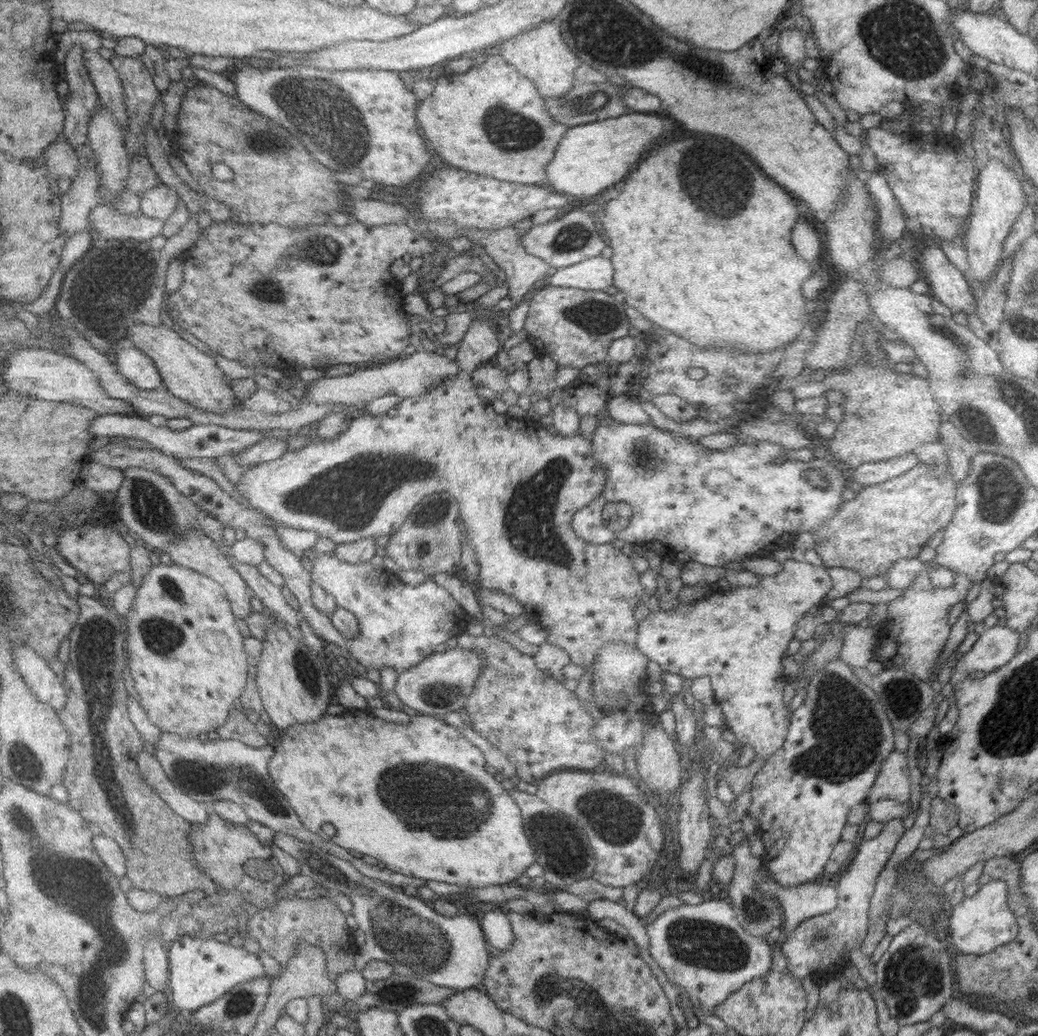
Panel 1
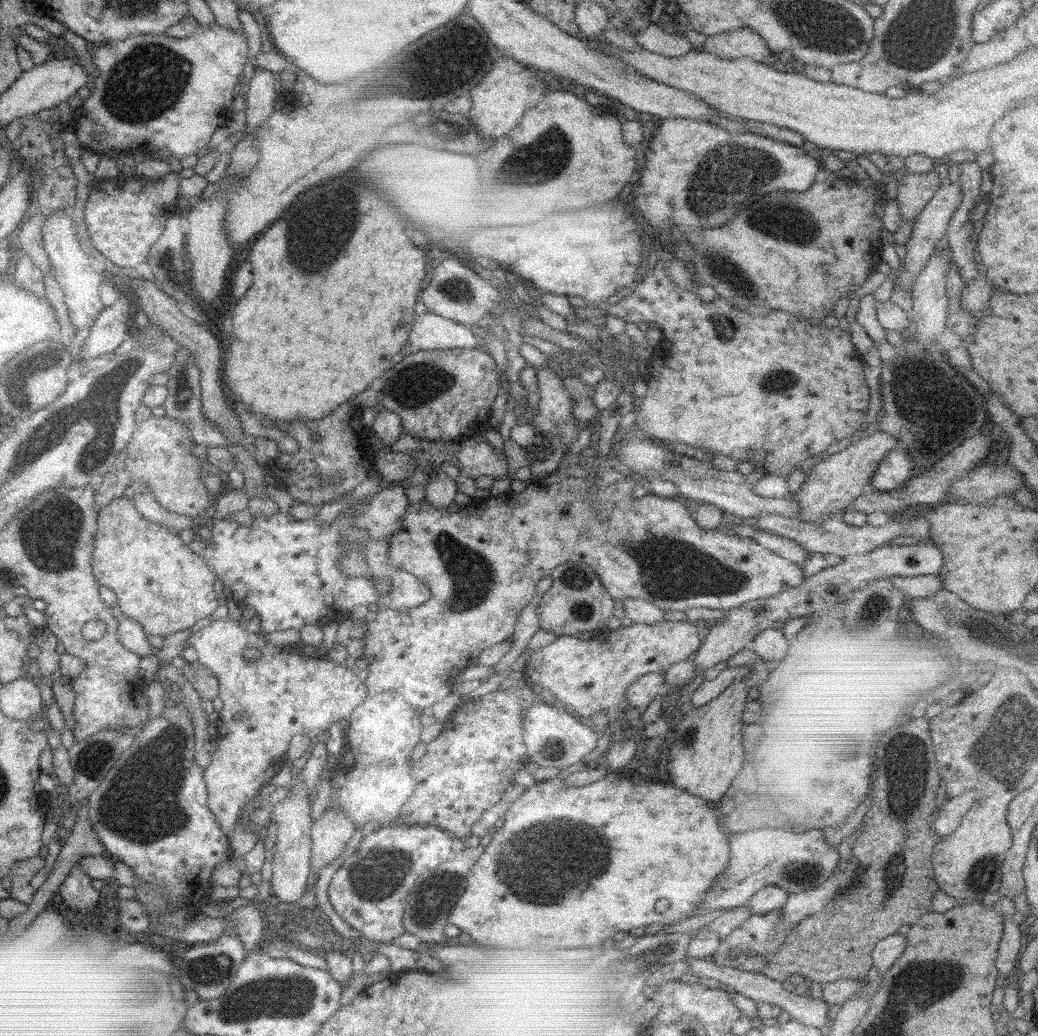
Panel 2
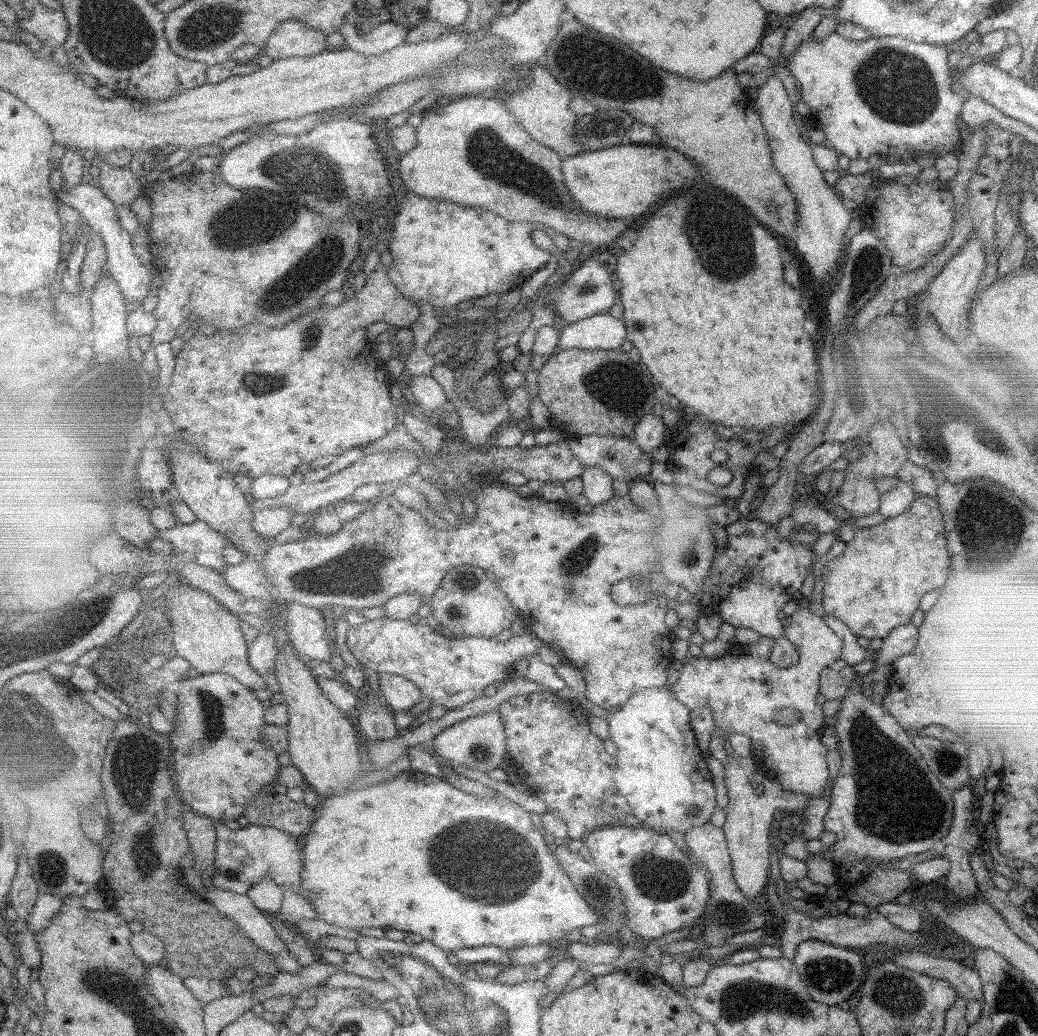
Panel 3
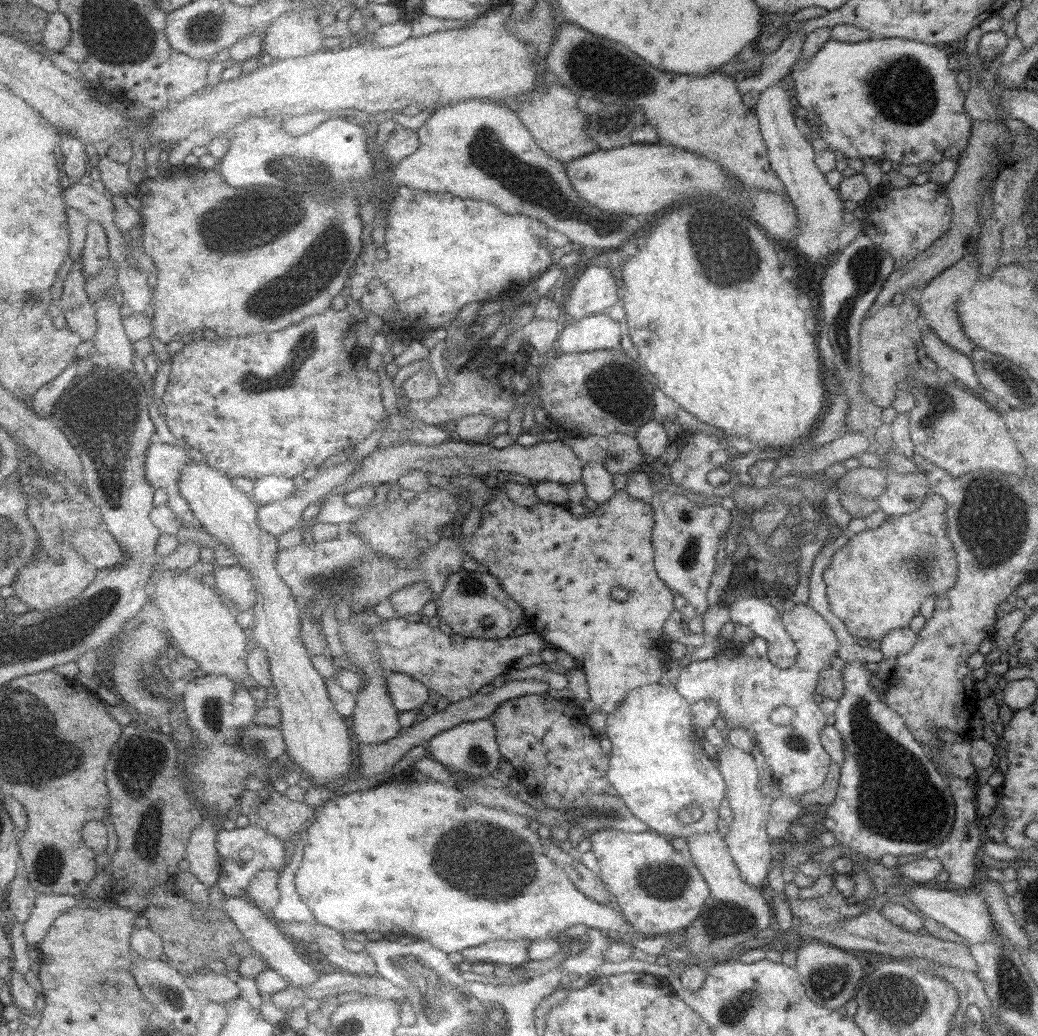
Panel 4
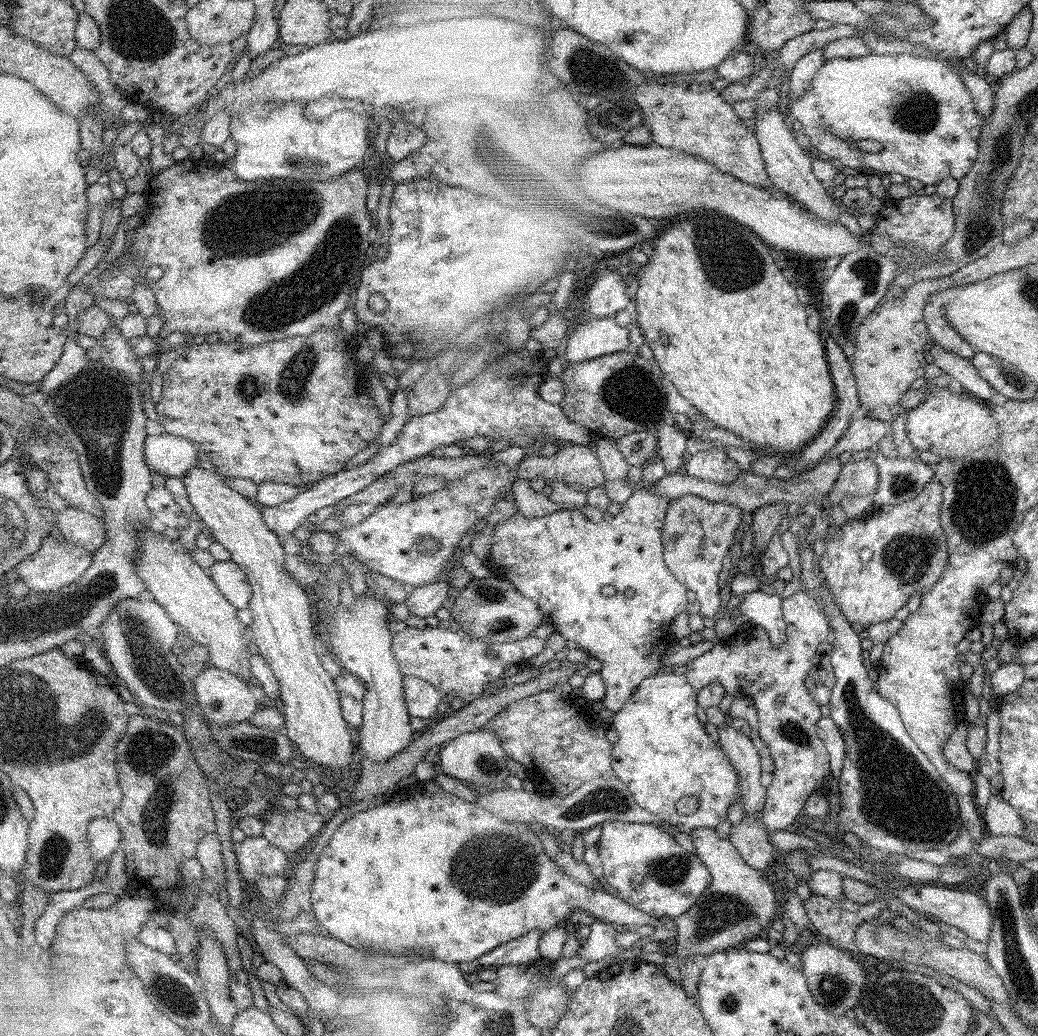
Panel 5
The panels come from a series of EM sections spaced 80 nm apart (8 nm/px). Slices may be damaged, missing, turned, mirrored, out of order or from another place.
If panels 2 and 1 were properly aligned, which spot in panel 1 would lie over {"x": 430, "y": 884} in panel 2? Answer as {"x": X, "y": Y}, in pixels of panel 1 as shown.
{"x": 560, "y": 827}

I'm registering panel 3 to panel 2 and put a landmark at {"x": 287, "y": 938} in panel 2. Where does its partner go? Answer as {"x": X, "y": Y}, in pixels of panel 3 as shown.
{"x": 750, "y": 938}

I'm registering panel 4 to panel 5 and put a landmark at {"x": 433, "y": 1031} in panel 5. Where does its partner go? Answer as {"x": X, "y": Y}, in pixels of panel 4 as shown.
{"x": 419, "y": 1015}

